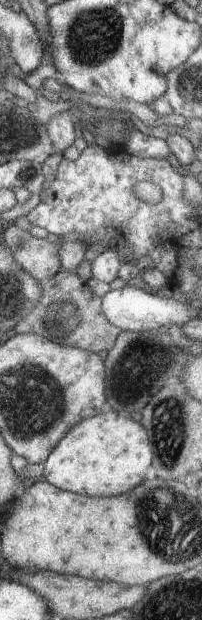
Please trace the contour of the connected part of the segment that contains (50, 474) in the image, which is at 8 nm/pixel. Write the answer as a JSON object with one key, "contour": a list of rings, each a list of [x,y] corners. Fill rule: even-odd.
{"contour":[[[107,409],[93,419],[81,421],[69,431],[69,435],[65,435],[65,439],[53,449],[53,453],[45,461],[43,479],[63,491],[89,495],[89,497],[99,497],[99,495],[109,497],[109,495],[121,495],[139,487],[145,481],[145,475],[151,463],[153,463],[153,439],[149,431],[143,427],[143,423],[123,417],[119,411]]]}

